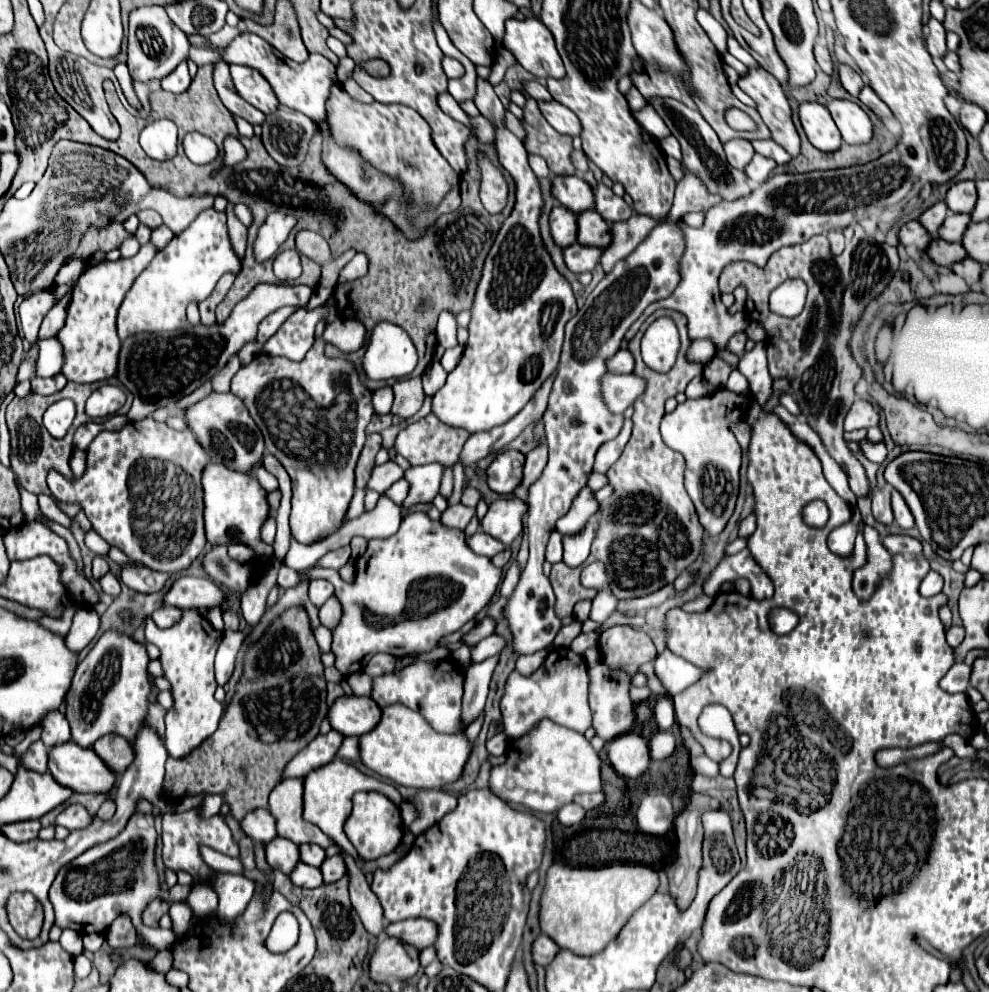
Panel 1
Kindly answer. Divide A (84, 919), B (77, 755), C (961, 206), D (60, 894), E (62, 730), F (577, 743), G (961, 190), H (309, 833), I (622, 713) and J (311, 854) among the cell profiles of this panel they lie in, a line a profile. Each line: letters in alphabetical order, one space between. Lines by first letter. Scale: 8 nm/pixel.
A D
B
C G
E
F
H
I
J

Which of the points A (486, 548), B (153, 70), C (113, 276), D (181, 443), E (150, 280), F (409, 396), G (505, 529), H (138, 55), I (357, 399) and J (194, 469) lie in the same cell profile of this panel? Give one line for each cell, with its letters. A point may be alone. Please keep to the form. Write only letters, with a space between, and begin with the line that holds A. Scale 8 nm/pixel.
A
B H
C
D J
E
F
G
I

